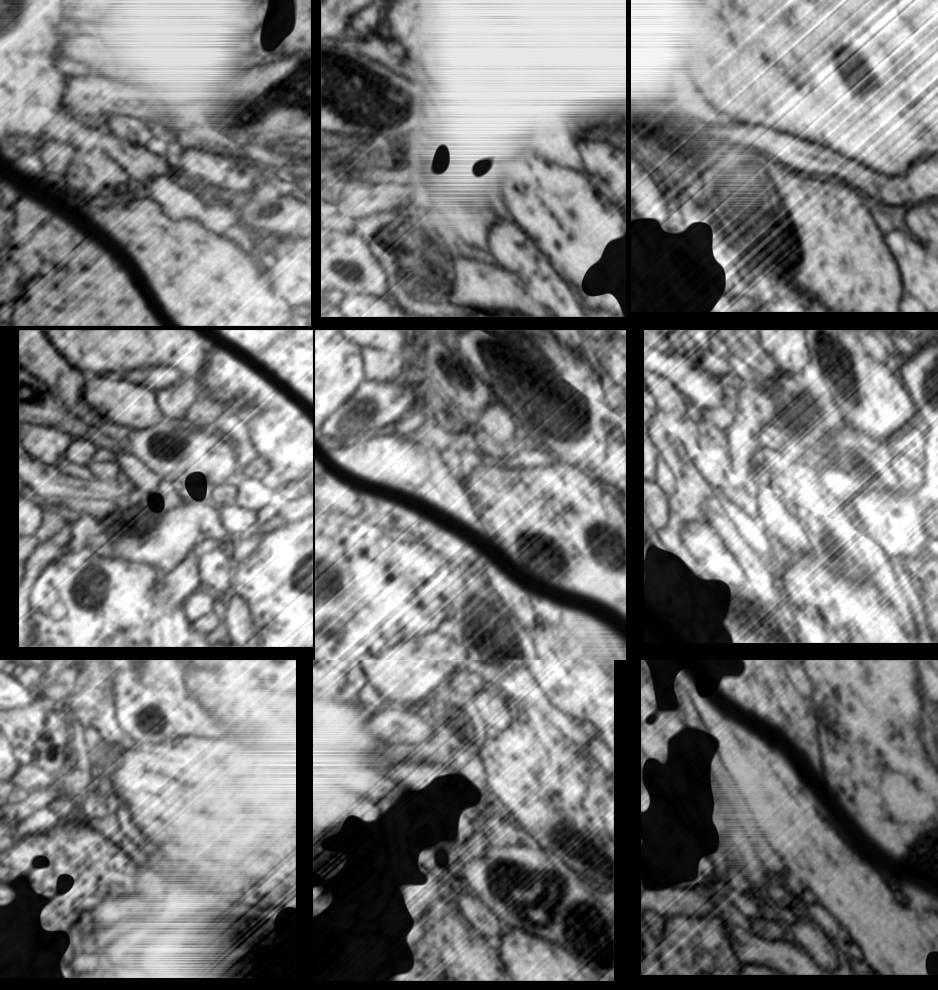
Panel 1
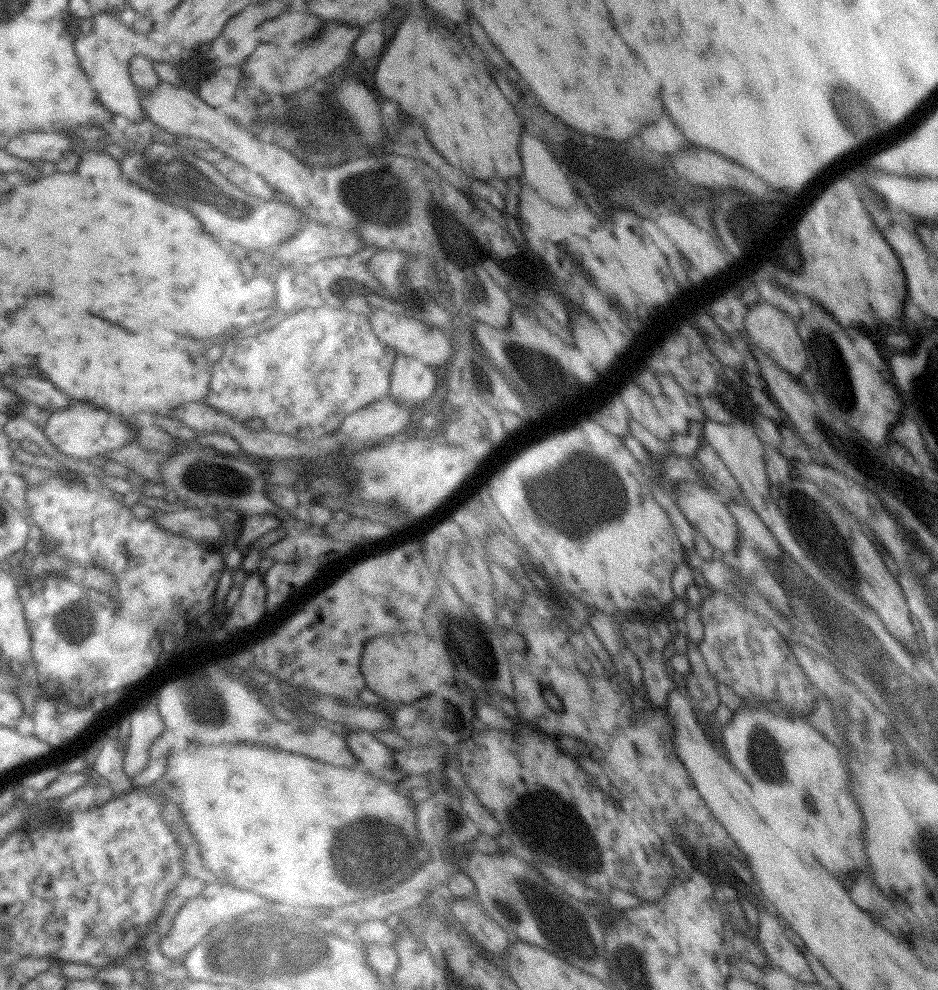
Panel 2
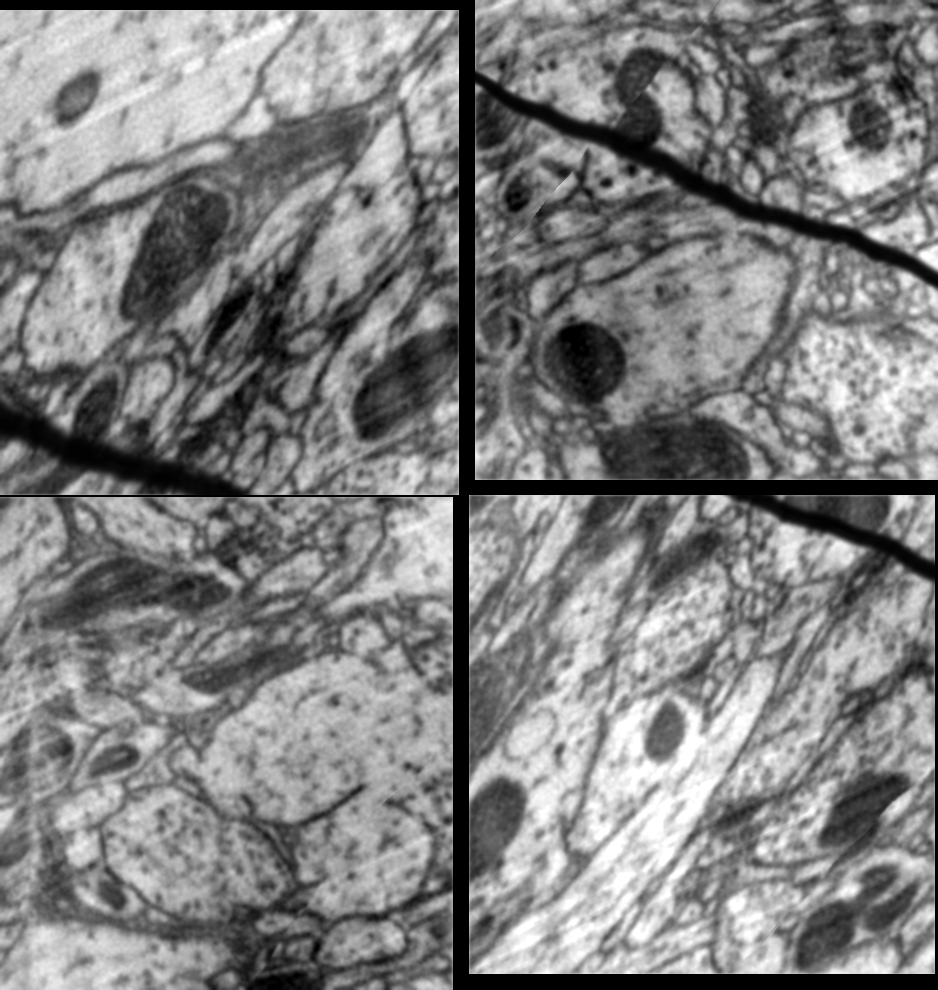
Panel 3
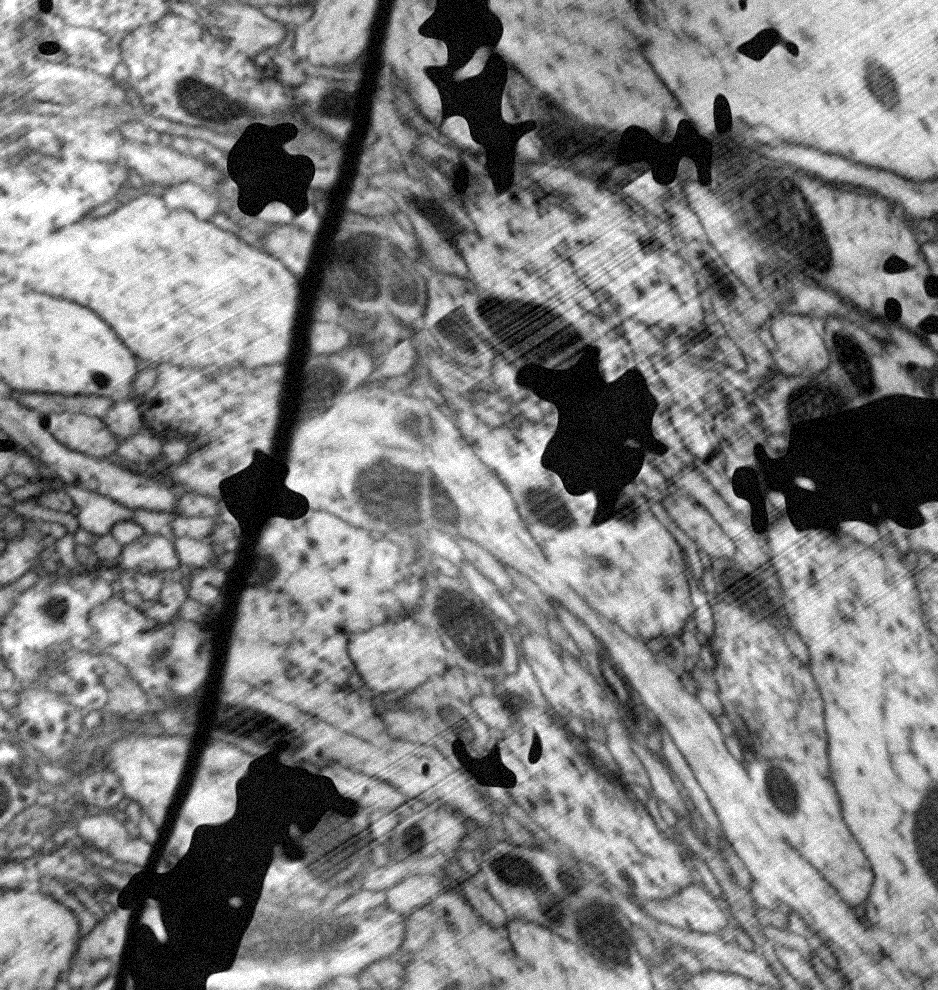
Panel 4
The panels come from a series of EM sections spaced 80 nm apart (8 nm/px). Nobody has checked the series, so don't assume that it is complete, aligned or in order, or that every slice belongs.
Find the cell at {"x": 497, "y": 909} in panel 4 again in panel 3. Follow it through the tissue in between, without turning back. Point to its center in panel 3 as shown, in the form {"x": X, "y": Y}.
{"x": 924, "y": 917}

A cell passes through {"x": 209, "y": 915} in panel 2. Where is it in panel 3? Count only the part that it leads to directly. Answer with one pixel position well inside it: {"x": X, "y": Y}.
{"x": 739, "y": 410}

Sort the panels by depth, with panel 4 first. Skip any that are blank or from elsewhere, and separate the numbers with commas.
4, 1, 3, 2

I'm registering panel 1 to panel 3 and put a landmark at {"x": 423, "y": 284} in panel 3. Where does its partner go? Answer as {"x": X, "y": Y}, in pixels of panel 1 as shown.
{"x": 501, "y": 263}

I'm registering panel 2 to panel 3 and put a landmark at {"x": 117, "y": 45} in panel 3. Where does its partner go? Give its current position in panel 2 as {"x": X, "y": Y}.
{"x": 815, "y": 63}

